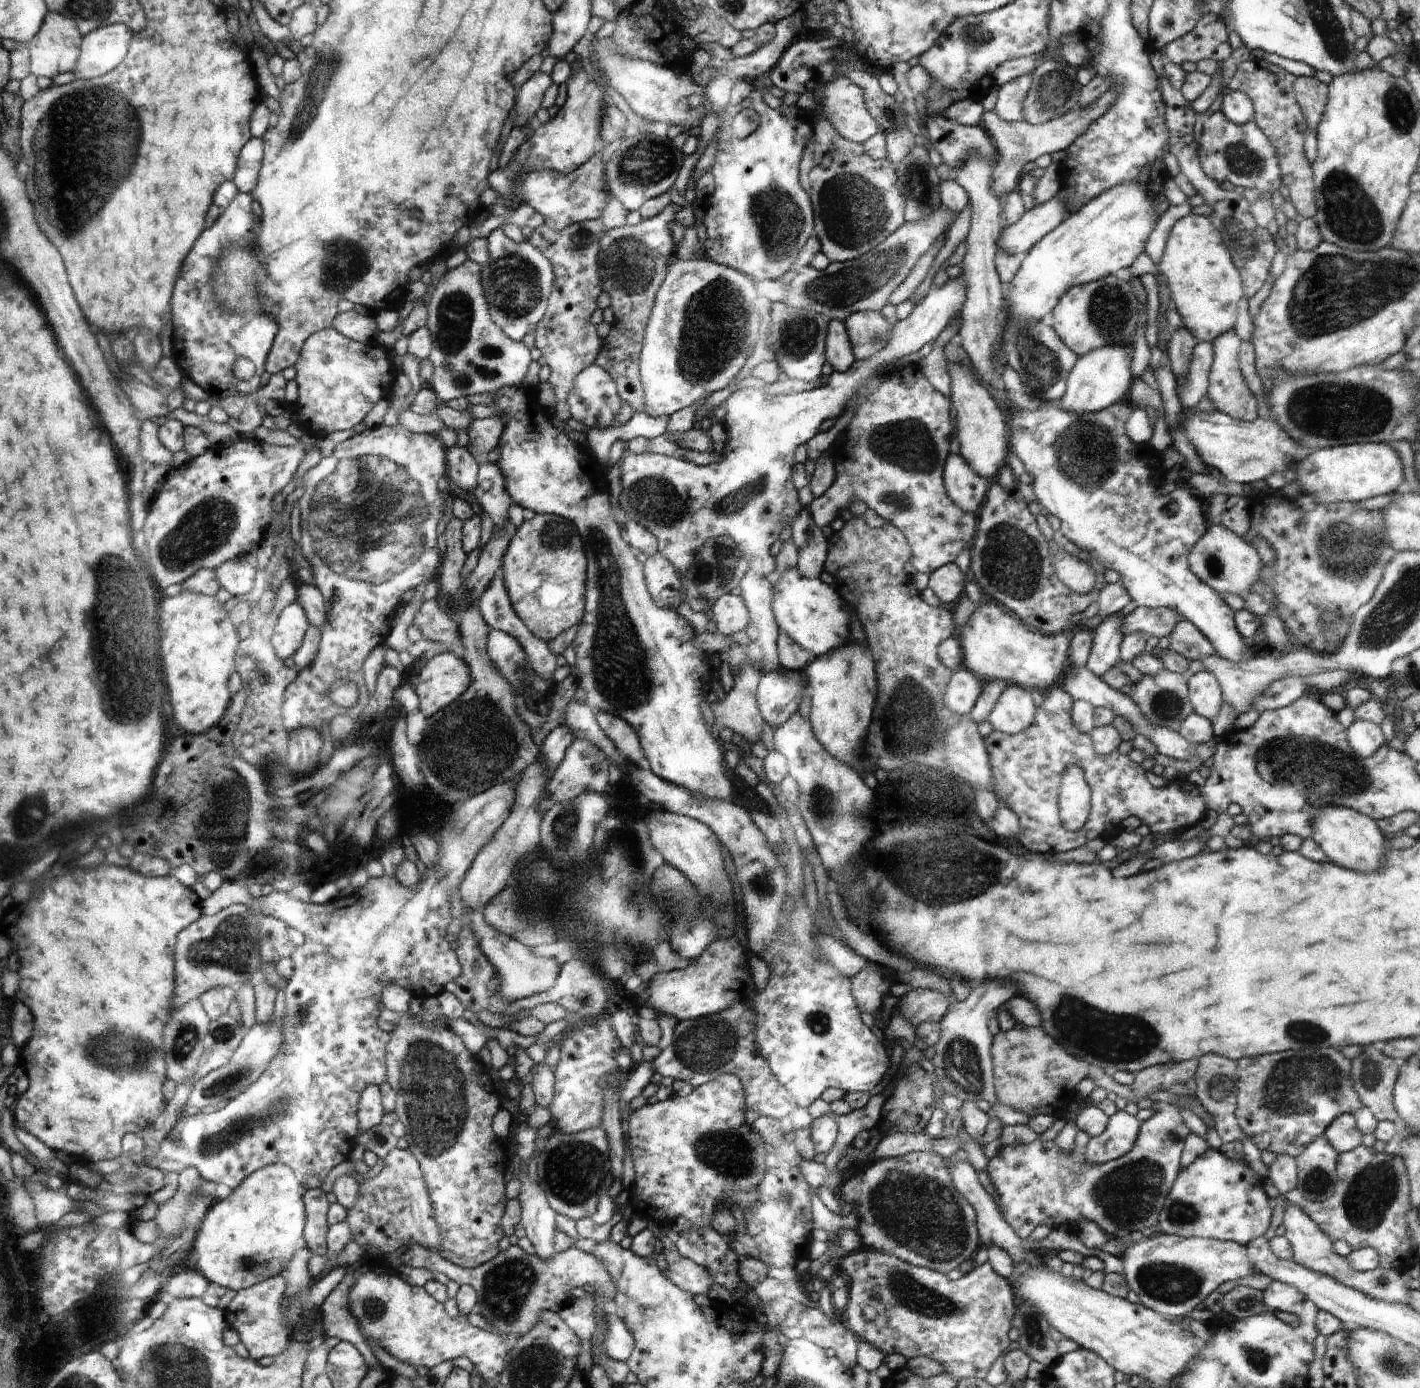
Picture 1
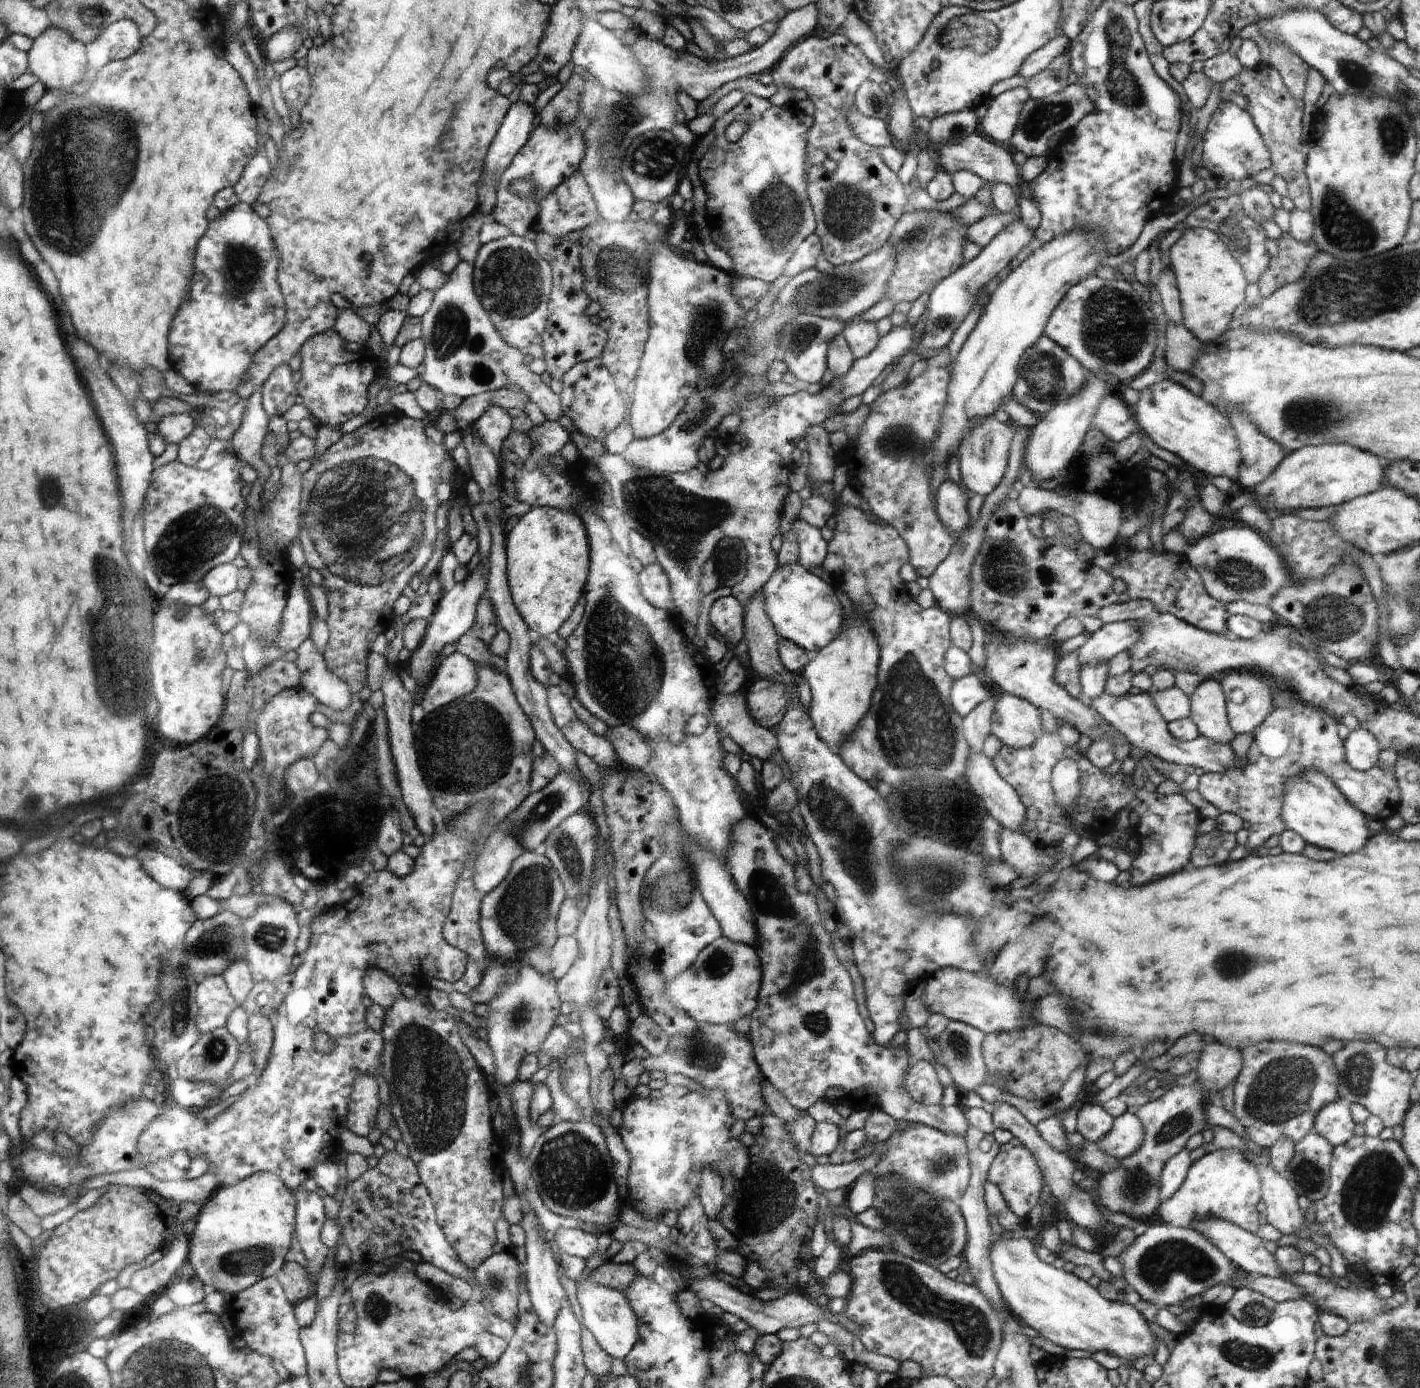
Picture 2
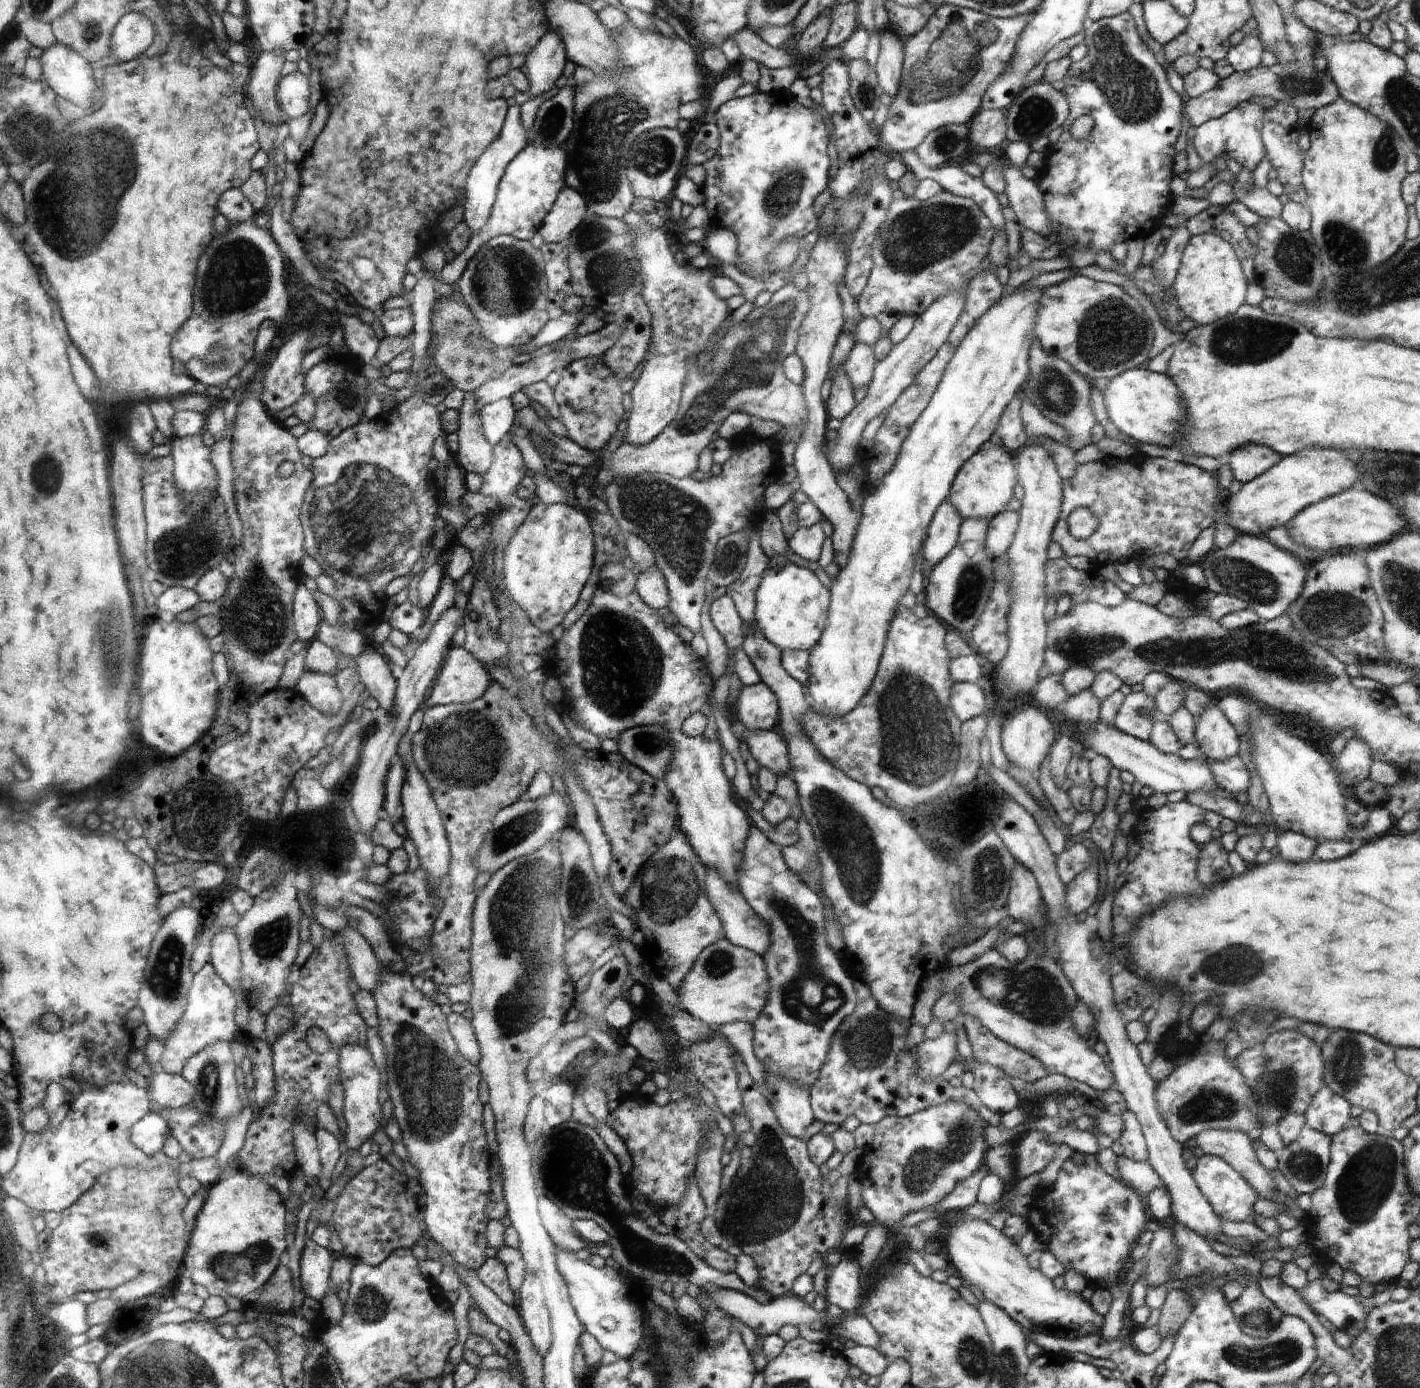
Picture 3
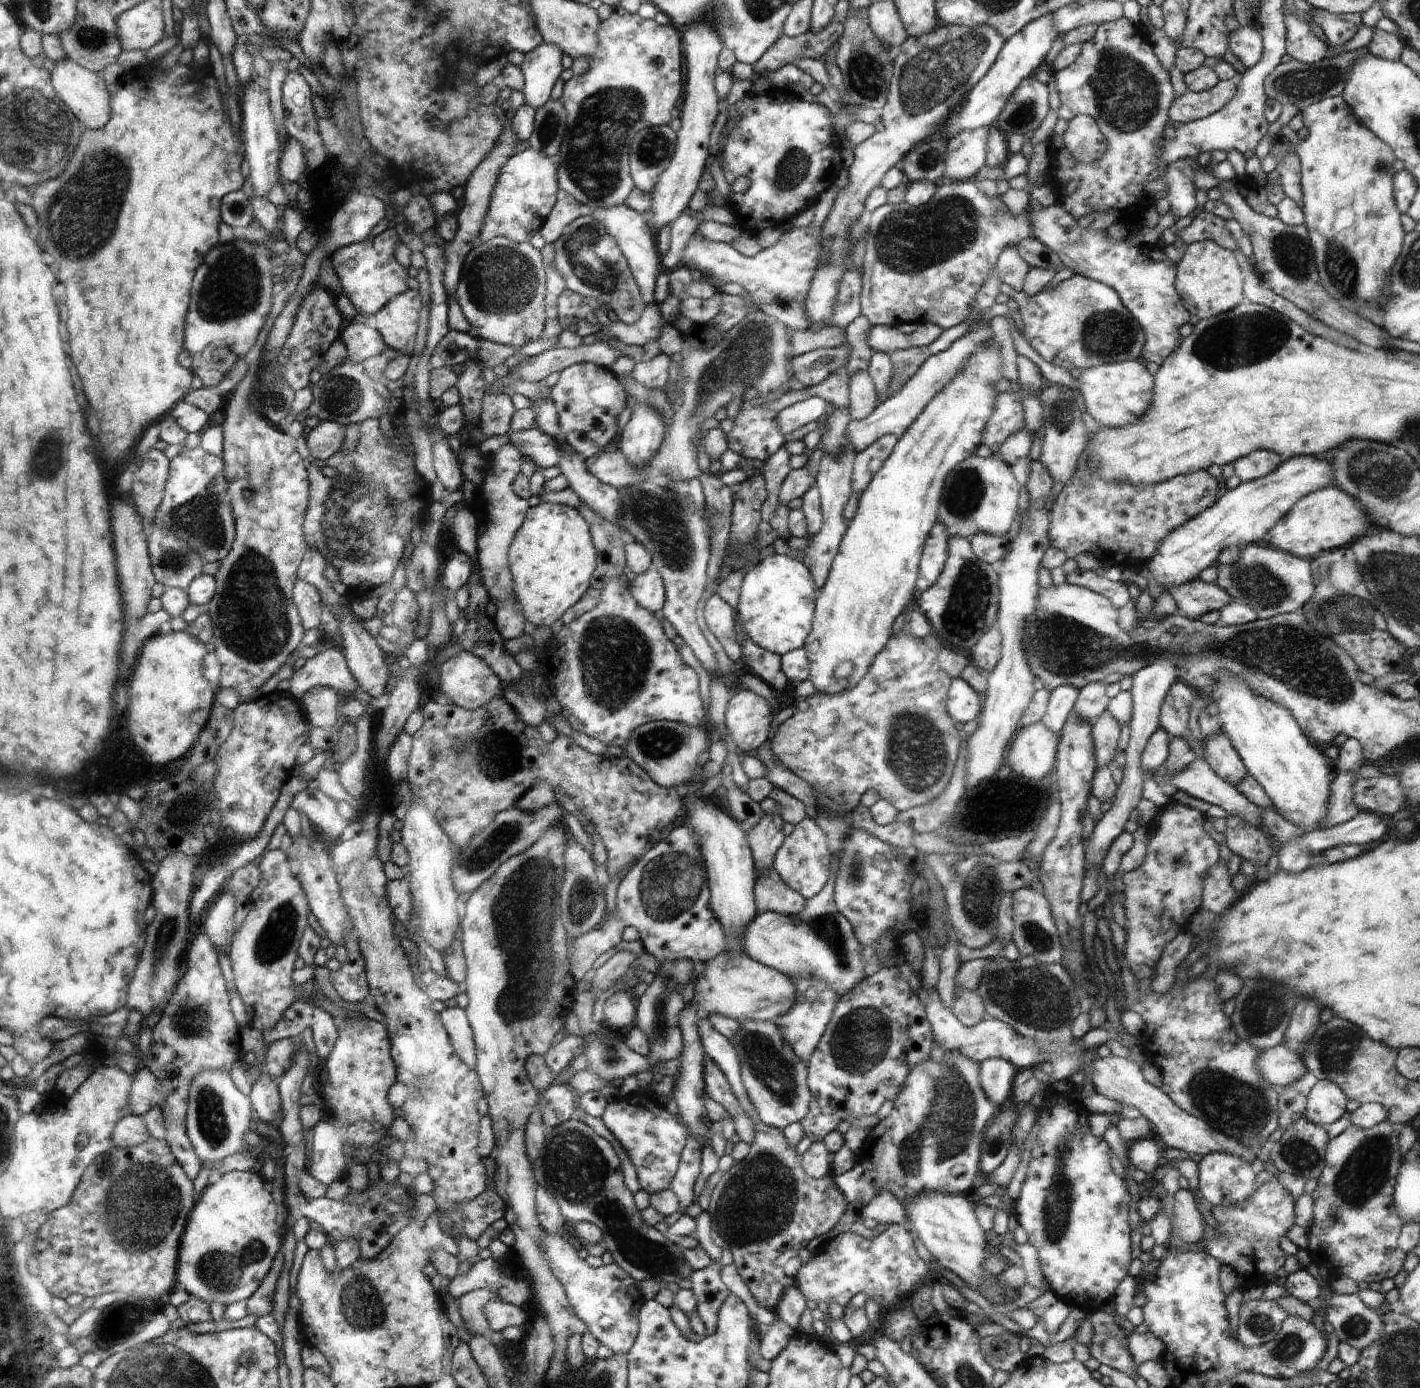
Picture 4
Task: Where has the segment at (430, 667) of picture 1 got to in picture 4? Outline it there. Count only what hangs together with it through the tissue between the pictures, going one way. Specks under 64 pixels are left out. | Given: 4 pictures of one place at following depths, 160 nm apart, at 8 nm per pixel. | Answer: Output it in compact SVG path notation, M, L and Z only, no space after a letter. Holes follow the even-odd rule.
M460 651L442 664L440 670L440 701L455 703L468 710L476 710L487 705L492 699L504 698L503 682L486 663L472 652Z

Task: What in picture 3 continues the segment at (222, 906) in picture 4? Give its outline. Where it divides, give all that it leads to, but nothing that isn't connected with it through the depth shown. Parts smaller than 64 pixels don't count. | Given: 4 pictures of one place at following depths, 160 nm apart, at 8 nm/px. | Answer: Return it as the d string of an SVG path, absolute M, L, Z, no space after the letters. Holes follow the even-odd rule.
M226 928L214 935L209 962L232 990L241 988L243 970L239 940L232 928Z

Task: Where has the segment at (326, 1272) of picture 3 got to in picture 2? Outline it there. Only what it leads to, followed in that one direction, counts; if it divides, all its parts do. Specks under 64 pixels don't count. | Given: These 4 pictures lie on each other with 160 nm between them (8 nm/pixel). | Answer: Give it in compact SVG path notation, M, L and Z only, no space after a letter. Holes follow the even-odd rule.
M296 1191L296 1198L298 1248L305 1254L308 1276L316 1280L329 1250L320 1238L323 1224L328 1219L322 1198L316 1191Z

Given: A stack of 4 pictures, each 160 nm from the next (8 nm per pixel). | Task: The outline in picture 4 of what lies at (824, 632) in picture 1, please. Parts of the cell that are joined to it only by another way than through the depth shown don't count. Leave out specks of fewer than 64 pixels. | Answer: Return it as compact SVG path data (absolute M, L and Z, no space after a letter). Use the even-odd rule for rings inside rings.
M770 553L748 571L744 576L739 603L736 608L738 619L742 619L743 630L748 636L762 648L775 652L782 656L794 649L804 646L814 626L815 612L814 602L816 600L816 582L813 574L808 572L805 564L800 564L796 559L788 558L786 555Z

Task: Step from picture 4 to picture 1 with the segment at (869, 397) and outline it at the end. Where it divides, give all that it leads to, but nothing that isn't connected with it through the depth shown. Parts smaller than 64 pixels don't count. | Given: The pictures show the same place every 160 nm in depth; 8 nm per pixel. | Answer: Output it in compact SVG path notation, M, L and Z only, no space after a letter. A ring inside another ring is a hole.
M880 311L853 312L846 319L846 330L856 360L870 358L882 350L892 328Z

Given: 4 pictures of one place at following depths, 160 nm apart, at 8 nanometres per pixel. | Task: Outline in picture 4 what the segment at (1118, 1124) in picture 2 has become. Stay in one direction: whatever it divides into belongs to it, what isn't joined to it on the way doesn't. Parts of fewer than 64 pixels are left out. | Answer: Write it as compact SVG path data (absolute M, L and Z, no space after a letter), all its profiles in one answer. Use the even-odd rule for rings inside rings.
M1146 1137L1129 1143L1126 1154L1130 1166L1146 1172L1150 1177L1164 1159L1163 1151L1158 1148L1158 1144L1152 1138Z

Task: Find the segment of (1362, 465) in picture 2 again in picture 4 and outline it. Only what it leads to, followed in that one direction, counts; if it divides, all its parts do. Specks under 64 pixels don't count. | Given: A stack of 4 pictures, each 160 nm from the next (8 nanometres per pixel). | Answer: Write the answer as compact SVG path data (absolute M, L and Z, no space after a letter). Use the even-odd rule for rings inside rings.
M1298 455L1284 461L1278 468L1275 468L1270 474L1257 478L1256 480L1241 482L1236 488L1228 489L1224 495L1219 495L1216 502L1206 510L1203 510L1198 516L1192 517L1182 526L1173 530L1167 537L1159 542L1154 556L1146 564L1148 572L1164 588L1172 585L1179 585L1189 580L1198 579L1202 570L1217 564L1217 558L1221 550L1236 545L1240 548L1247 544L1260 543L1267 540L1270 529L1284 517L1285 514L1302 497L1306 497L1314 491L1332 487L1335 484L1335 466L1319 456Z

